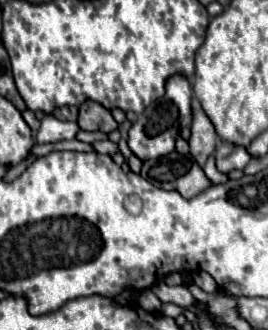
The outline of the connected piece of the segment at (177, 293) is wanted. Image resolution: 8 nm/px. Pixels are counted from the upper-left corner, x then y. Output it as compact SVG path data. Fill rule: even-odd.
M158 282L156 286L152 286L152 292L160 298L160 302L172 302L172 304L184 304L184 306L196 304L194 296L186 286L168 286L166 282Z

